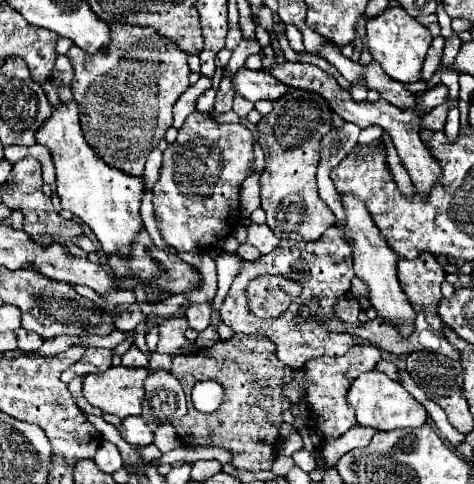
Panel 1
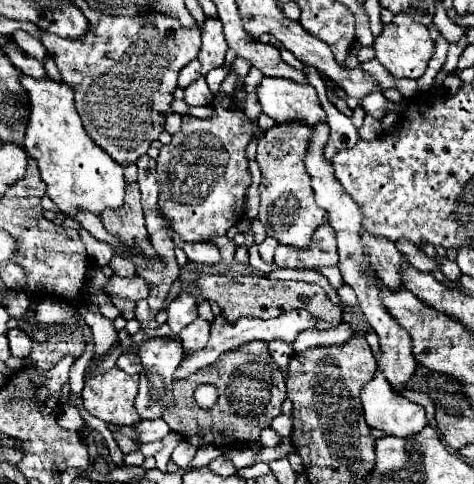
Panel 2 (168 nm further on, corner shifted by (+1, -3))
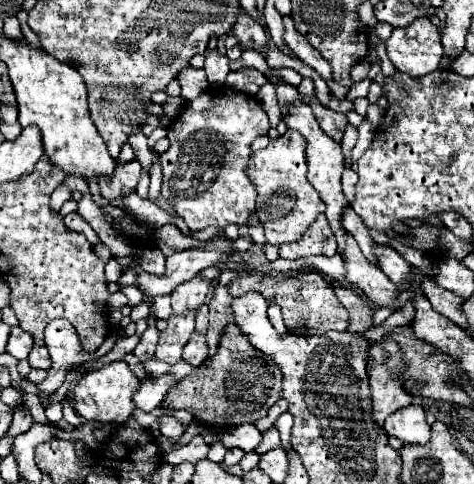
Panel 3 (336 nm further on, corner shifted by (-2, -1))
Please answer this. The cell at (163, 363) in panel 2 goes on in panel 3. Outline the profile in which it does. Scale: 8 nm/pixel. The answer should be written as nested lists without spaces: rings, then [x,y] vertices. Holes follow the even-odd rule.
[[[187,311],[185,315],[171,315],[167,319],[167,329],[161,331],[155,359],[175,365],[181,359],[181,351],[187,345],[191,333],[195,331],[195,311]]]

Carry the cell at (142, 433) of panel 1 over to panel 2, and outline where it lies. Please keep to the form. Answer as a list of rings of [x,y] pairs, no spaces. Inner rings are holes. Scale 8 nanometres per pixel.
[[[154,419],[154,421],[140,421],[136,427],[136,437],[140,443],[152,443],[156,439],[164,439],[170,433],[170,427],[166,425],[164,419]]]

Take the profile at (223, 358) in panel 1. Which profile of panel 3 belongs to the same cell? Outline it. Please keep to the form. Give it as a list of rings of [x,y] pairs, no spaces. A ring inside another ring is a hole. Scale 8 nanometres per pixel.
[[[227,325],[219,349],[195,373],[187,375],[173,387],[163,403],[175,409],[187,409],[195,419],[213,427],[233,427],[253,423],[267,415],[267,409],[281,399],[281,371],[267,355],[249,347],[249,339],[237,331],[237,325]]]

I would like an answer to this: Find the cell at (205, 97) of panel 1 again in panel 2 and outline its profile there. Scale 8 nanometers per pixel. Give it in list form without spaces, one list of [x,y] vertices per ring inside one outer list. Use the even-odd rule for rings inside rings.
[[[204,77],[196,79],[194,83],[190,83],[190,85],[186,87],[186,97],[184,97],[184,101],[186,101],[190,107],[196,107],[196,105],[206,107],[206,105],[212,103],[212,99],[214,99],[214,95],[212,95],[212,91],[208,89]]]

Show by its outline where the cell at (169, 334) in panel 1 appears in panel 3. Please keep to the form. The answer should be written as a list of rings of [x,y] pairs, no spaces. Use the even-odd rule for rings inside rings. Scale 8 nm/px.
[[[193,277],[193,279],[181,283],[181,287],[173,289],[173,295],[171,295],[173,313],[181,315],[185,311],[199,309],[207,301],[209,287],[211,287],[211,281],[203,279],[203,277]]]

